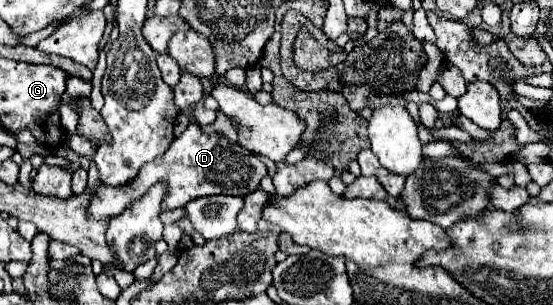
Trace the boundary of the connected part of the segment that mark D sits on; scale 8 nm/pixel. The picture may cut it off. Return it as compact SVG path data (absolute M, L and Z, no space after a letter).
M191 121L183 137L177 137L173 145L167 149L167 153L157 157L157 161L143 165L141 173L133 181L119 187L101 183L95 189L85 213L87 213L87 219L91 221L113 219L121 215L133 201L143 197L155 183L161 183L161 181L167 183L167 193L163 197L161 211L169 211L169 209L183 207L193 197L207 197L207 195L217 195L217 193L225 193L225 195L251 193L253 189L259 189L261 177L265 175L267 175L267 167L259 161L259 155L243 149L241 145L231 145L227 137L217 139L217 133L205 135L201 127L195 121Z

